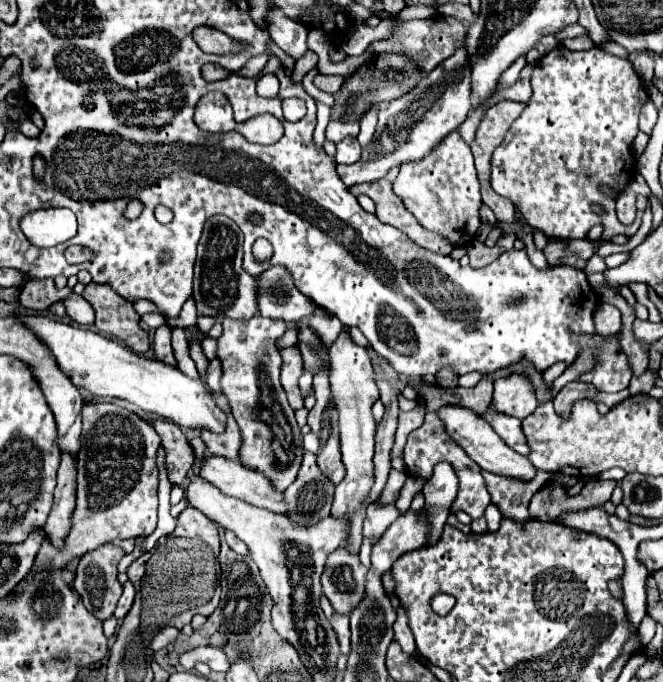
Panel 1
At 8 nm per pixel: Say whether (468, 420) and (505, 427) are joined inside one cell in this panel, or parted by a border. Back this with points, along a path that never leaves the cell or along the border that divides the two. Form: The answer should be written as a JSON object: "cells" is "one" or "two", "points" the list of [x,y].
{"cells":"two","points":[[483,417],[509,448],[523,456],[527,456]]}

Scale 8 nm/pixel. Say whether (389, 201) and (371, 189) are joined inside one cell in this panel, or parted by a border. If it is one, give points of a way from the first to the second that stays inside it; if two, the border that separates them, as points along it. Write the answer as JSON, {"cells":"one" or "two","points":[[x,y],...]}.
{"cells":"one","points":[[379,198]]}

